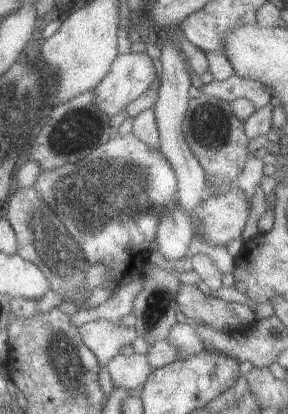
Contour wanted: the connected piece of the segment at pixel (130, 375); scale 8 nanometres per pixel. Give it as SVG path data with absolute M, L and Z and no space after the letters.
M118 353L109 360L106 367L109 369L113 386L125 388L129 392L144 385L153 372L147 354L134 353L131 356L123 356Z

